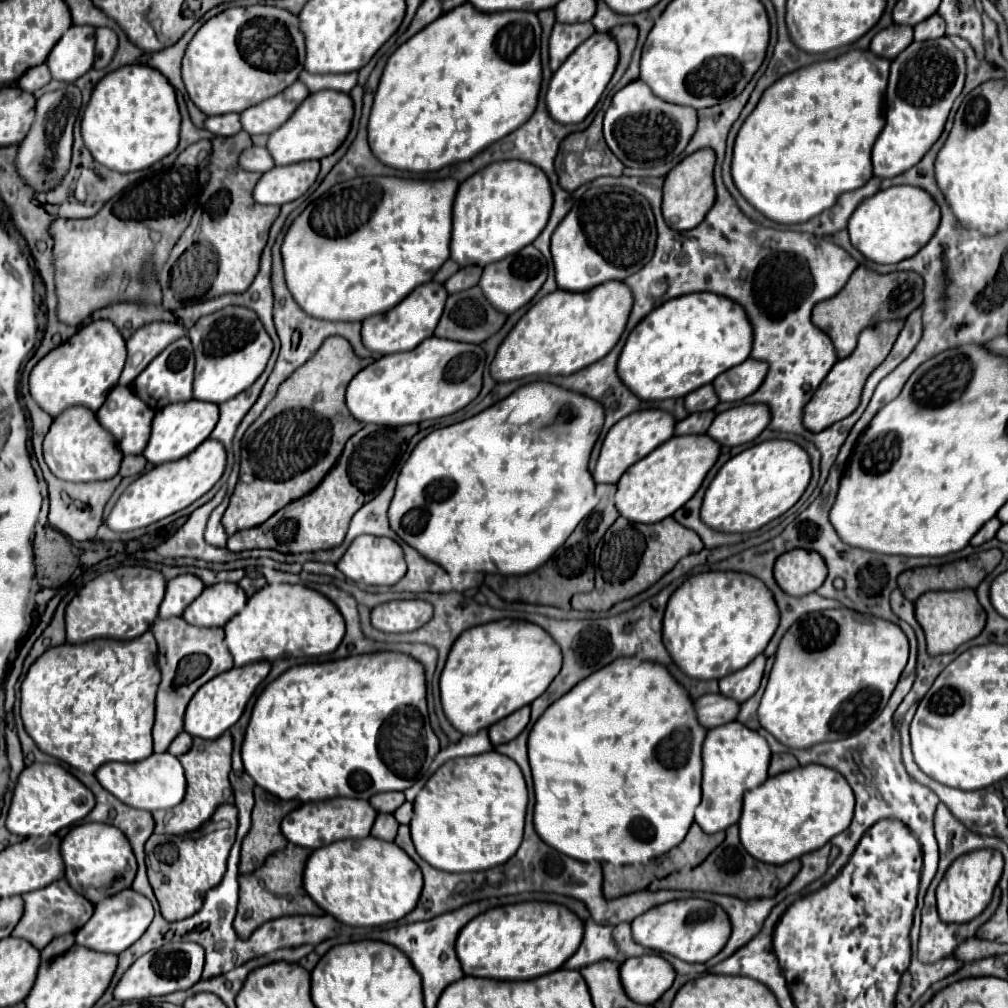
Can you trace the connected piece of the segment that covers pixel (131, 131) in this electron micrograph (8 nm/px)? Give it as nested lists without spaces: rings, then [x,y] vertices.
[[[125,65],[107,73],[95,85],[83,113],[81,135],[95,161],[113,171],[131,173],[147,169],[173,153],[179,143],[179,127],[181,113],[167,77],[147,65]]]

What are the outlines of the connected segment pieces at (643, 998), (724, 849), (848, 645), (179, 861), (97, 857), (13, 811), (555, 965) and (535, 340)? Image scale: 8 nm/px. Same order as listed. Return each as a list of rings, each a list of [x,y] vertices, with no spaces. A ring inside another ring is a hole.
[[[661,955],[629,957],[621,965],[621,981],[631,999],[653,1005],[675,979],[675,969]]]
[[[733,825],[727,829],[727,839],[697,867],[691,871],[679,871],[667,875],[665,879],[655,879],[649,889],[687,889],[687,891],[711,891],[711,893],[725,893],[739,899],[755,899],[755,897],[775,897],[777,891],[789,885],[789,881],[799,873],[801,861],[793,859],[785,865],[767,865],[753,859],[739,841],[739,827]]]
[[[845,607],[809,613],[779,643],[759,705],[761,727],[791,749],[855,735],[887,705],[907,657],[909,641],[891,621]]]
[[[235,807],[233,811],[227,811],[231,815],[225,815],[223,829],[203,831],[201,835],[157,835],[153,833],[147,841],[147,873],[149,883],[155,891],[155,897],[159,895],[159,907],[167,921],[181,921],[191,915],[195,915],[205,899],[205,893],[213,889],[227,865],[227,855],[231,851],[231,845],[235,843],[235,831],[237,831],[237,819],[235,819]]]
[[[107,823],[75,825],[61,843],[61,855],[67,867],[65,877],[69,885],[77,893],[85,895],[91,903],[99,903],[109,895],[129,889],[137,873],[137,861],[131,851],[129,839],[123,835],[123,831]]]
[[[33,763],[25,767],[17,779],[7,815],[7,829],[21,837],[53,835],[59,829],[81,821],[93,807],[95,807],[93,793],[67,769],[63,769],[61,765]]]
[[[523,901],[489,909],[471,919],[459,933],[457,955],[465,975],[509,981],[535,979],[563,967],[563,963],[579,949],[583,931],[583,921],[565,905]]]
[[[607,281],[583,293],[557,289],[537,301],[509,331],[491,363],[495,381],[527,375],[571,375],[603,359],[625,331],[633,307],[633,293],[623,281]]]

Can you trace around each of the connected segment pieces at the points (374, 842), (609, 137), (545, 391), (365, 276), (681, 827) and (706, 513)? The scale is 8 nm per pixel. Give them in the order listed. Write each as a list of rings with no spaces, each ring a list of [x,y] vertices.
[[[369,835],[315,849],[307,861],[303,885],[311,899],[335,919],[353,927],[379,927],[399,921],[417,905],[423,875],[399,845]]]
[[[641,79],[625,85],[613,95],[605,113],[603,135],[609,149],[619,157],[625,167],[655,167],[681,155],[697,129],[697,111],[693,107],[673,105],[649,89]]]
[[[535,381],[535,383],[519,387],[509,397],[505,397],[503,401],[495,403],[493,407],[481,411],[479,415],[475,415],[471,419],[465,419],[461,423],[443,427],[443,429],[435,429],[433,433],[429,433],[425,439],[421,439],[417,443],[417,447],[413,449],[411,457],[407,459],[407,463],[403,465],[403,469],[399,473],[395,497],[389,507],[391,529],[405,543],[419,549],[423,557],[439,563],[447,573],[483,571],[483,573],[501,573],[501,575],[525,575],[525,573],[535,571],[565,543],[565,539],[575,531],[579,521],[583,517],[587,517],[599,503],[599,497],[595,493],[595,483],[593,483],[593,477],[591,477],[587,465],[589,465],[591,449],[601,433],[603,421],[605,421],[605,411],[603,411],[603,405],[599,405],[599,401],[585,397],[581,393],[567,391],[549,381]]]
[[[355,177],[349,181],[343,181],[335,185],[323,199],[317,199],[309,203],[309,207],[293,221],[289,227],[285,241],[283,241],[283,267],[285,267],[285,279],[287,287],[293,293],[295,301],[307,315],[317,317],[317,319],[327,319],[327,321],[363,321],[375,313],[385,313],[391,307],[395,307],[399,301],[407,297],[417,285],[423,285],[433,279],[437,269],[449,259],[449,239],[451,239],[451,207],[453,199],[457,193],[459,183],[451,177],[447,179],[437,179],[437,181],[419,181],[419,179],[401,179],[401,177]]]
[[[637,657],[615,659],[607,667],[579,681],[571,691],[567,691],[567,695],[563,695],[563,699],[551,703],[551,707],[545,709],[545,713],[537,719],[537,723],[529,733],[529,763],[535,779],[533,781],[535,783],[535,815],[533,815],[535,831],[547,845],[579,861],[607,861],[613,865],[635,865],[671,851],[685,839],[693,823],[695,807],[701,801],[701,745],[705,741],[705,735],[707,729],[697,721],[691,695],[685,691],[681,683],[677,683],[671,677],[665,665],[653,661],[641,661]]]
[[[787,439],[761,441],[731,457],[719,469],[705,493],[701,519],[723,533],[755,531],[791,509],[805,493],[809,481],[811,461],[803,447]]]

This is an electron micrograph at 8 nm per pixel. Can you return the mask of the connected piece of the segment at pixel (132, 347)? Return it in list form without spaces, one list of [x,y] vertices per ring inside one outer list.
[[[153,321],[139,327],[139,331],[127,341],[127,363],[119,385],[129,385],[169,343],[183,335],[187,335],[187,329],[181,323]]]

